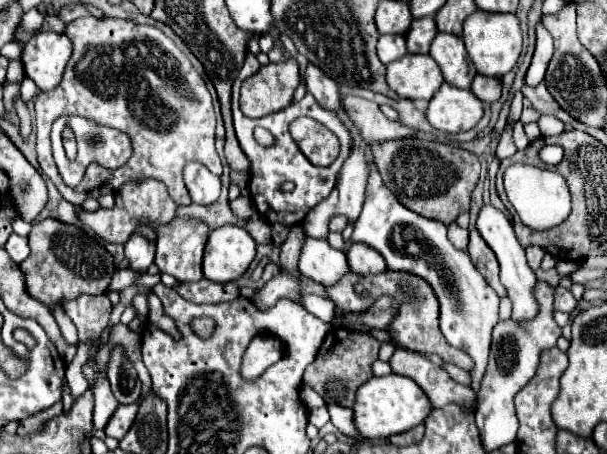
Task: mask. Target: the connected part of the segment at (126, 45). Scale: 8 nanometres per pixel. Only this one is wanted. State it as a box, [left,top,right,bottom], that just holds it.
[34,16,222,206]

